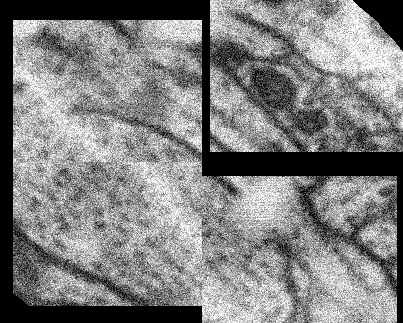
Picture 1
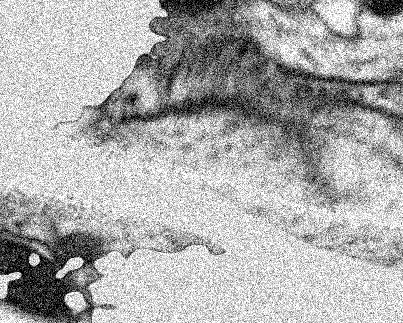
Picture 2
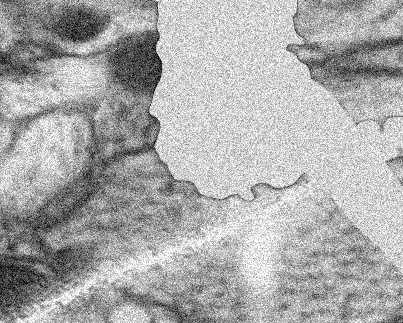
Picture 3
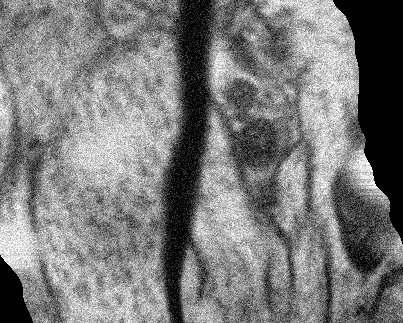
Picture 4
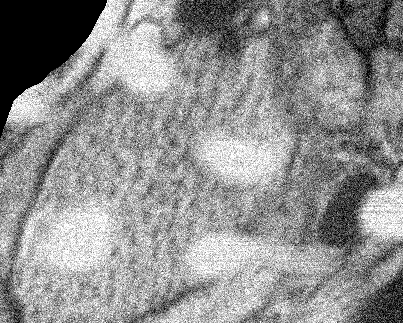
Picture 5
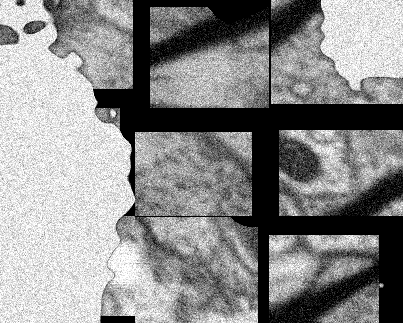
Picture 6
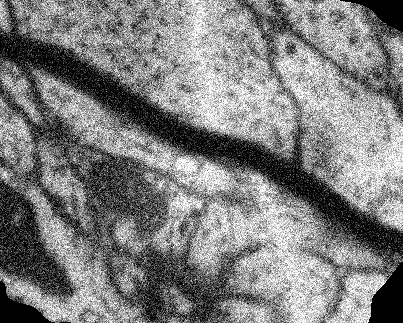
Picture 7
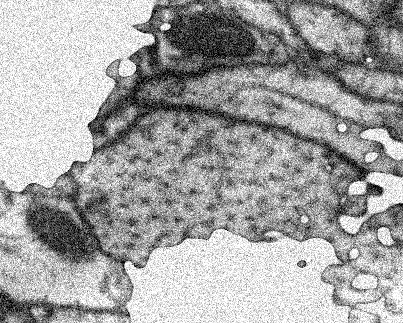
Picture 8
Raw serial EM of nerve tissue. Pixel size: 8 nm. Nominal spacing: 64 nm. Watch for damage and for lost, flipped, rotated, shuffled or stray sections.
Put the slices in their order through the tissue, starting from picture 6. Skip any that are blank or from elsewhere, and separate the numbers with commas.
6, 2, 3, 5, 8, 7, 4, 1

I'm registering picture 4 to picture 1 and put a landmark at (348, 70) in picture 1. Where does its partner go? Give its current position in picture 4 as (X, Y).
(307, 84)

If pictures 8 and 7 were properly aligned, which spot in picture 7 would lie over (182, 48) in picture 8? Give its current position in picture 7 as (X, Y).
(159, 195)

